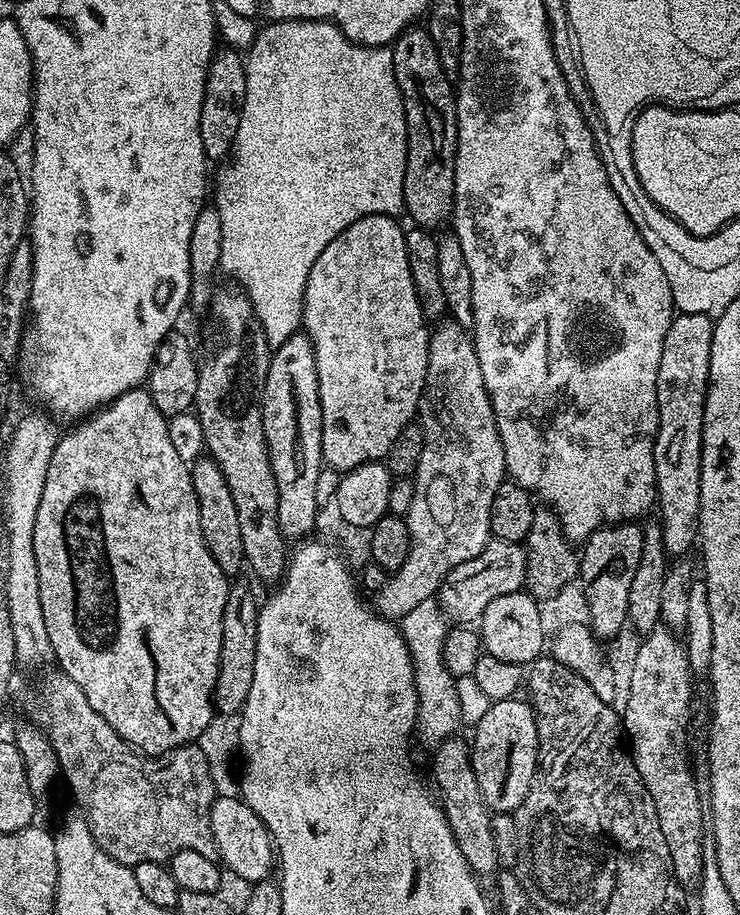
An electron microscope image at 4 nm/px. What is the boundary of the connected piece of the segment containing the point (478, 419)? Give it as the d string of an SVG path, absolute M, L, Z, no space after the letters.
M444 318L431 329L428 338L428 365L426 366L426 382L424 383L424 397L420 399L418 409L418 423L424 432L424 445L422 446L422 458L418 458L418 466L414 473L416 489L414 490L414 502L410 502L410 510L406 517L410 530L410 554L406 562L396 573L387 580L384 586L374 594L374 607L382 616L388 617L393 622L400 622L403 617L413 610L414 606L421 605L427 599L433 598L439 593L442 582L454 566L462 566L462 562L470 562L470 558L478 558L482 550L486 550L488 541L493 539L492 527L490 526L490 514L494 506L494 494L498 494L498 486L506 478L504 467L504 451L502 450L502 438L496 429L496 419L490 398L486 394L486 386L482 382L482 366L478 366L478 354L472 344L469 329L461 326L458 321Z

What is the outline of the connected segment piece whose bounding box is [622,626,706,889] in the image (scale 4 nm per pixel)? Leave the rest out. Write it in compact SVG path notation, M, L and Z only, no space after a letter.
M657 626L641 640L644 641L636 648L636 657L632 660L632 673L628 676L628 684L626 680L626 699L623 701L623 704L625 704L624 708L622 707L622 723L626 733L627 743L630 745L634 766L638 770L638 774L642 778L646 790L654 798L654 810L658 810L658 826L662 826L662 834L666 838L666 846L672 851L672 871L675 879L679 881L683 887L685 884L686 887L695 889L697 885L699 885L703 874L703 852L706 845L706 819L702 814L698 786L695 784L695 778L693 776L694 768L688 765L686 758L686 750L688 751L690 736L689 733L686 734L684 731L688 728L688 711L692 708L692 679L694 679L694 673L692 669L688 667L688 653L682 643L681 637L677 635L675 631L669 630L664 626Z

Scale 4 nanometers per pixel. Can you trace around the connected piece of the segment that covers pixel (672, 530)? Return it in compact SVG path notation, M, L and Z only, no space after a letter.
M706 314L673 315L670 330L662 342L662 362L658 362L658 430L654 442L654 474L656 475L656 504L661 524L662 542L667 555L680 558L697 543L700 535L700 459L704 433L704 407L710 374L710 346L712 345L713 317Z

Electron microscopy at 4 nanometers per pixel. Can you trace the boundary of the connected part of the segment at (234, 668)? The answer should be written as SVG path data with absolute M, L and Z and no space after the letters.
M237 581L238 584L233 583L229 587L225 613L222 614L222 647L219 650L218 678L213 692L213 707L219 714L242 712L254 680L260 602L242 581Z

